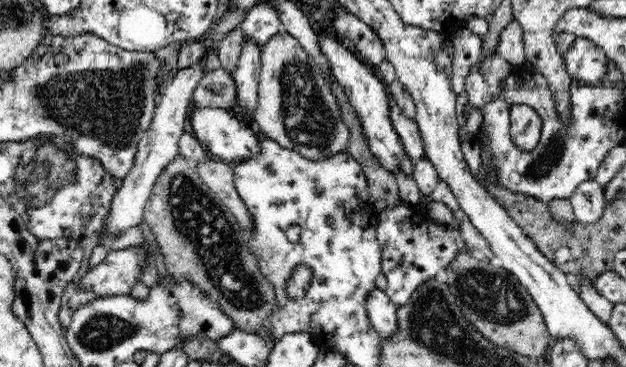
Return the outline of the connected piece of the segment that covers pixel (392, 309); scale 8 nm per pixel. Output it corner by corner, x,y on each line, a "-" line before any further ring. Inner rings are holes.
376,287
369,294
366,303
367,316
380,338
389,340
397,332
398,308
386,296
384,290

